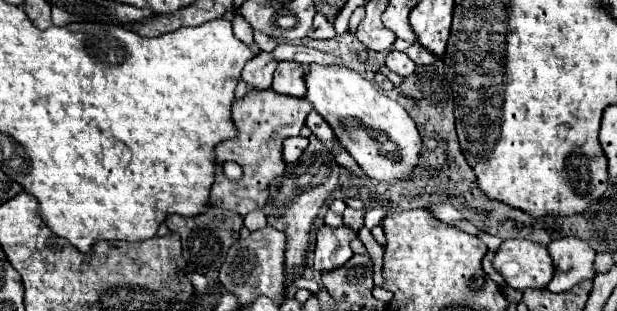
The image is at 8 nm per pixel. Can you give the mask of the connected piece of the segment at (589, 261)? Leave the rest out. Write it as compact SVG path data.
M563 236L559 240L553 240L547 250L555 266L555 276L547 286L551 292L565 292L575 284L591 280L595 276L597 252L587 244L587 240L581 240L577 236Z

